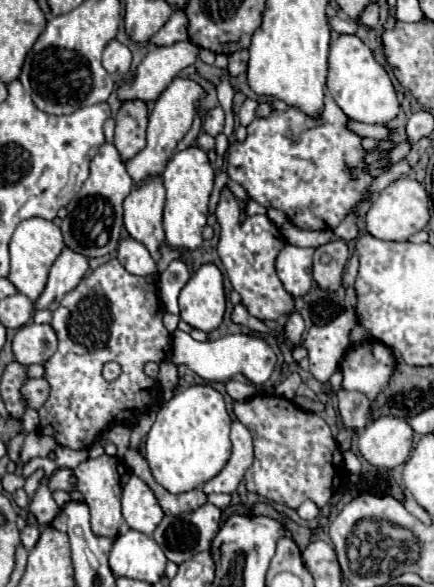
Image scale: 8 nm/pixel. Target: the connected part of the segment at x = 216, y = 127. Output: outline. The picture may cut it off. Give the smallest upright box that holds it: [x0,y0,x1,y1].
[203,106,225,136]

